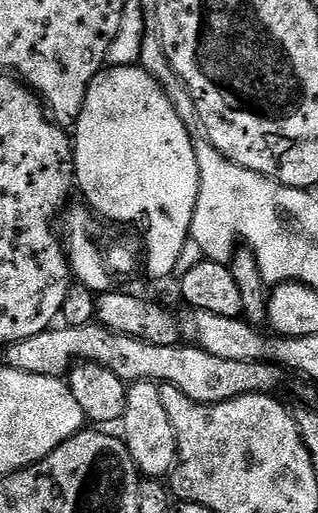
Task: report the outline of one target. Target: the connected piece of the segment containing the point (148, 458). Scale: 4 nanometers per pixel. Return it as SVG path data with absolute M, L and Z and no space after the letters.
M136 381L127 388L126 411L122 414L120 428L126 449L143 478L162 479L173 470L178 459L178 440L172 419L168 419L168 411L164 411L160 388L155 382Z

